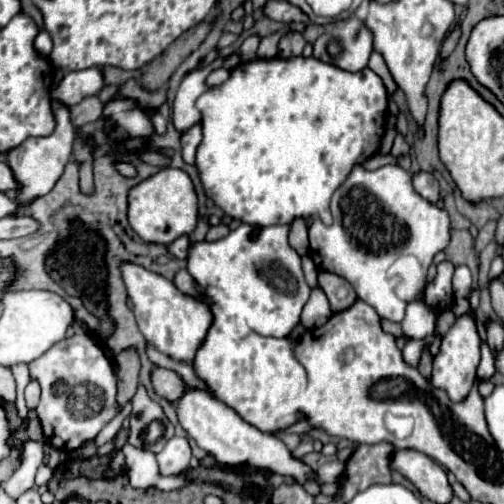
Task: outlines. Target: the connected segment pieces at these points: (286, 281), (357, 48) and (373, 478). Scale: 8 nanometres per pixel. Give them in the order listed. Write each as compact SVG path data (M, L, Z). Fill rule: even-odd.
M239 225L219 241L191 243L187 253L187 271L201 289L217 287L223 291L235 291L239 287L247 289L243 285L259 285L259 297L251 297L255 317L249 313L247 325L263 337L287 337L299 323L301 309L311 293L301 271L301 257L287 243L287 225L265 227L257 233L255 241L249 239L249 233L253 233L251 227Z
M349 19L325 25L325 33L313 45L313 57L337 65L343 71L357 73L367 67L371 47L371 31L361 19Z
M389 443L359 445L347 461L339 487L371 487L377 483L391 483L391 453L393 447Z

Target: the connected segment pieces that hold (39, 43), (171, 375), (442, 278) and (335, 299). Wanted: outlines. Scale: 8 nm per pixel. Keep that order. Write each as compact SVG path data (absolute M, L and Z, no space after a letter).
M41 31L37 37L35 37L35 49L41 53L41 55L49 55L51 53L51 47L53 47L53 43L51 43L51 37L47 35L47 31Z
M155 367L153 373L151 373L151 379L153 379L153 387L155 387L155 393L171 403L179 401L185 391L187 391L187 385L185 381L175 373L175 371L167 371L167 369L161 369L161 367Z
M451 263L437 265L437 277L425 289L425 303L429 307L451 309L451 305L453 305L453 289L451 289L453 269L455 267Z
M319 271L319 287L327 293L333 313L347 309L357 299L353 287L343 277L329 271Z

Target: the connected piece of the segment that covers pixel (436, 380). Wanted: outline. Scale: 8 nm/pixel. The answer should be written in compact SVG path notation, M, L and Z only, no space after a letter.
M455 321L451 325L449 333L443 337L439 353L433 357L433 379L431 379L431 383L437 389L443 389L453 403L465 401L465 397L469 395L469 391L475 383L475 377L477 377L475 371L477 371L477 365L481 359L479 343L481 343L481 339L479 339L479 333L477 333L477 327L473 321Z

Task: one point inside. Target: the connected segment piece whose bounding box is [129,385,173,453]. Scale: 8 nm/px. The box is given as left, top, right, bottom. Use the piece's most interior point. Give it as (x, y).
(144, 411)

